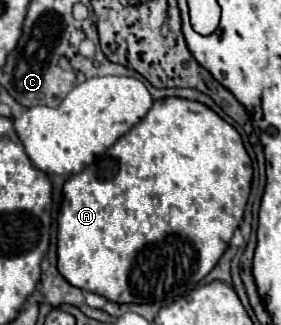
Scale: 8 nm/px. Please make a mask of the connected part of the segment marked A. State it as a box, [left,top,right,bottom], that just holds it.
[58,97,252,305]

